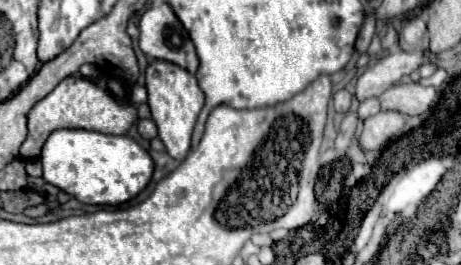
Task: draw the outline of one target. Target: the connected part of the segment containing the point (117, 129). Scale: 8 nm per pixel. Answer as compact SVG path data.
M69 76L63 82L57 84L57 88L47 94L43 100L39 100L33 110L29 112L29 134L27 140L21 146L21 158L33 160L39 158L43 142L49 138L51 132L63 130L63 128L83 128L83 130L95 130L101 134L127 134L129 126L135 122L137 112L131 104L117 104L115 98L109 94L109 90L93 84L87 78Z

